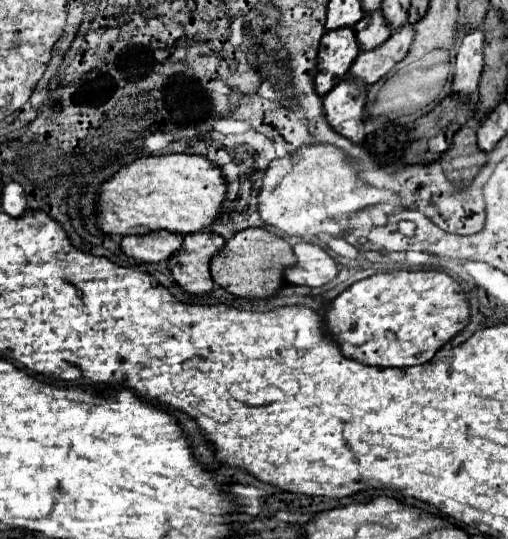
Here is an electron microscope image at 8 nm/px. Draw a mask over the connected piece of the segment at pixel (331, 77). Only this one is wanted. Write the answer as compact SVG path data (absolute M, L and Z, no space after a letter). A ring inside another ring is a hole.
M334 29L328 31L320 41L320 51L316 59L316 77L314 77L314 89L322 97L340 83L350 65L354 63L356 55L360 53L360 47L356 43L352 29Z

